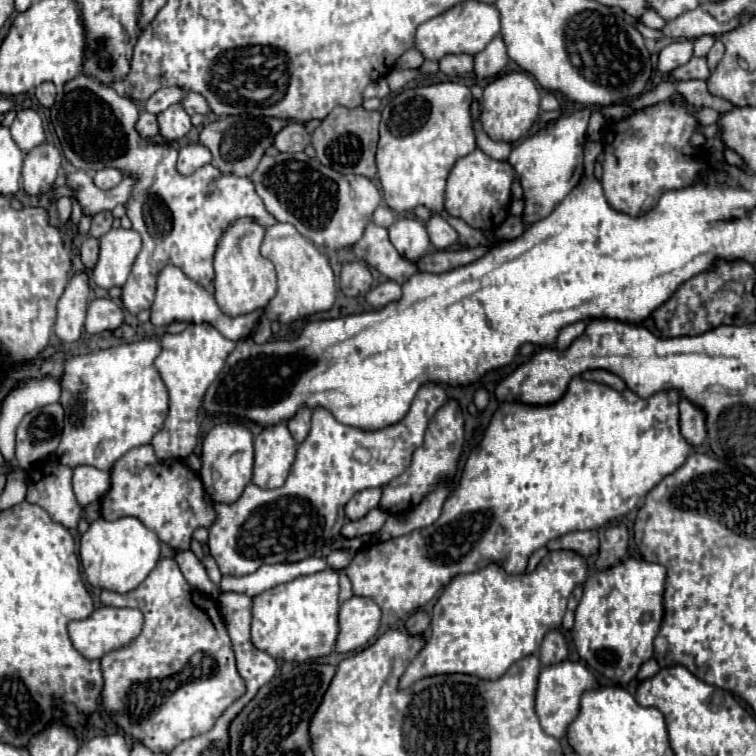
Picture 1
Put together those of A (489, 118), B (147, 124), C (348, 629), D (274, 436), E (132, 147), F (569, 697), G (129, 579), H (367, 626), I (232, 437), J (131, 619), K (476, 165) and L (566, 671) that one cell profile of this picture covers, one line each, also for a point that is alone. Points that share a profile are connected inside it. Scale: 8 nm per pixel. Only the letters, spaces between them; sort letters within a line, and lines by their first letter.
A
B
C H
D
E
F L
G
I
J
K

